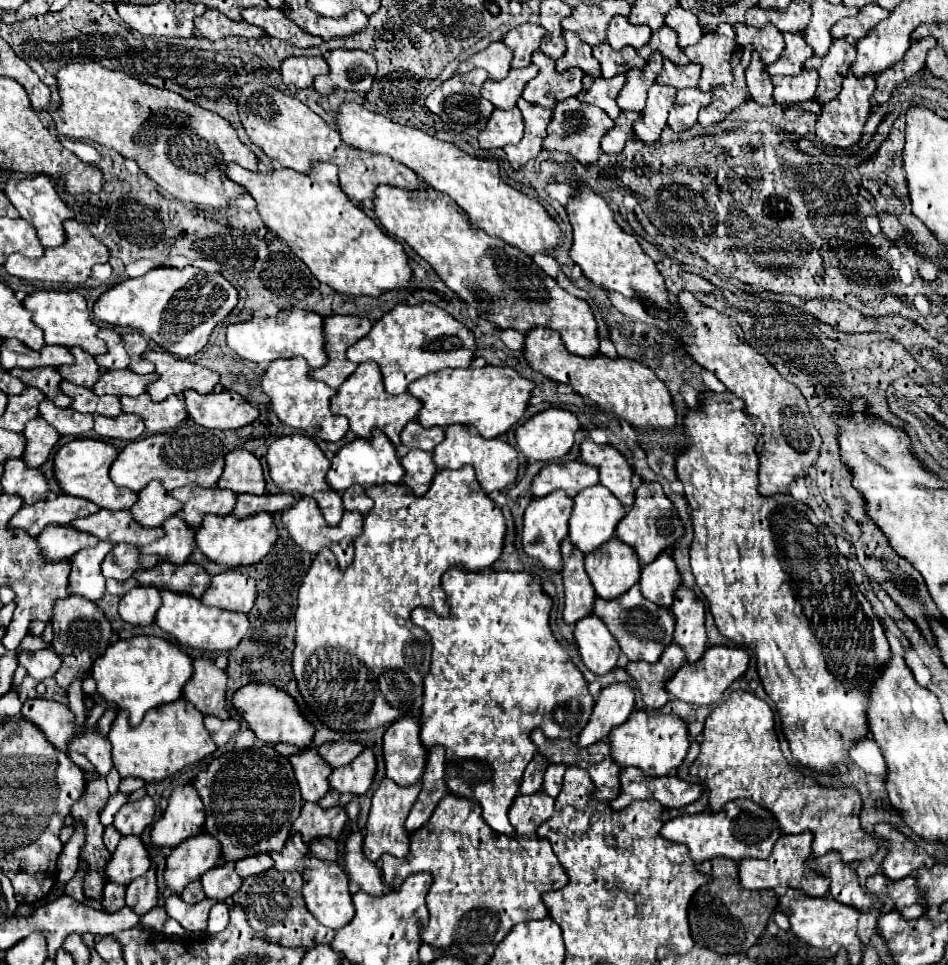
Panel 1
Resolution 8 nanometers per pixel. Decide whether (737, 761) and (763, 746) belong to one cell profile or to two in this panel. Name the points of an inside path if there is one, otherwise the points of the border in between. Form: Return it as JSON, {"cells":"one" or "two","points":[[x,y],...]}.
{"cells":"one","points":[[752,755]]}

